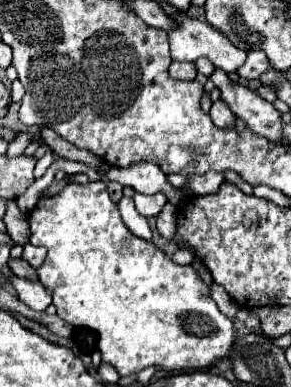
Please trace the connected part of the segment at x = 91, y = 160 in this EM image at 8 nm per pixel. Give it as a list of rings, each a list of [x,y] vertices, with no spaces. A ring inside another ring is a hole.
[[[43,127],[43,129],[41,129],[41,139],[43,139],[43,143],[45,143],[55,155],[59,155],[59,157],[63,157],[63,159],[79,161],[79,163],[85,163],[85,165],[89,165],[89,167],[93,167],[93,169],[97,169],[97,165],[101,163],[101,159],[97,159],[97,155],[73,147],[69,141],[61,139],[53,129]]]

